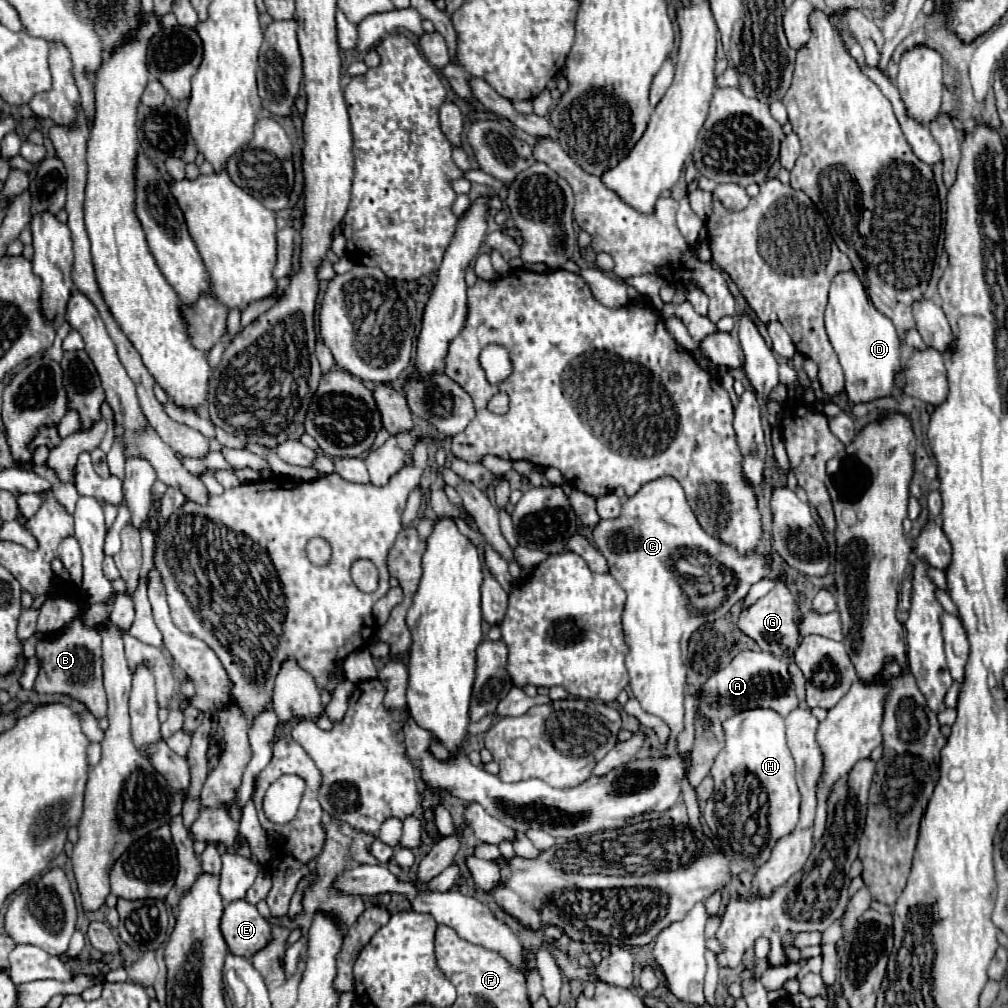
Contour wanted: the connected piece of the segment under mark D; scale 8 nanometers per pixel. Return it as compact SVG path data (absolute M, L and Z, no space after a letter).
M854 272L838 274L830 286L826 308L826 332L840 358L846 376L848 400L872 402L876 398L892 396L898 392L896 376L902 372L902 338L898 336L892 320L878 312L868 298L862 282Z

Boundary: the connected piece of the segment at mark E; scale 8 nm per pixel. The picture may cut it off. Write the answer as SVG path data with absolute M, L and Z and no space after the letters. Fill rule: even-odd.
M246 900L230 902L222 916L222 934L230 952L252 958L272 940L270 922Z

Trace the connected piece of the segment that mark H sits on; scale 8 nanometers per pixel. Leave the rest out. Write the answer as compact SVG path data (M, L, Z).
M754 708L738 712L736 716L724 720L726 744L722 752L716 756L710 776L714 780L712 796L704 808L704 820L708 828L716 834L720 848L724 854L732 854L742 868L748 870L748 860L752 866L760 866L770 858L774 844L790 834L798 822L798 806L800 806L800 792L794 778L794 760L786 746L784 734L784 718L770 708Z

